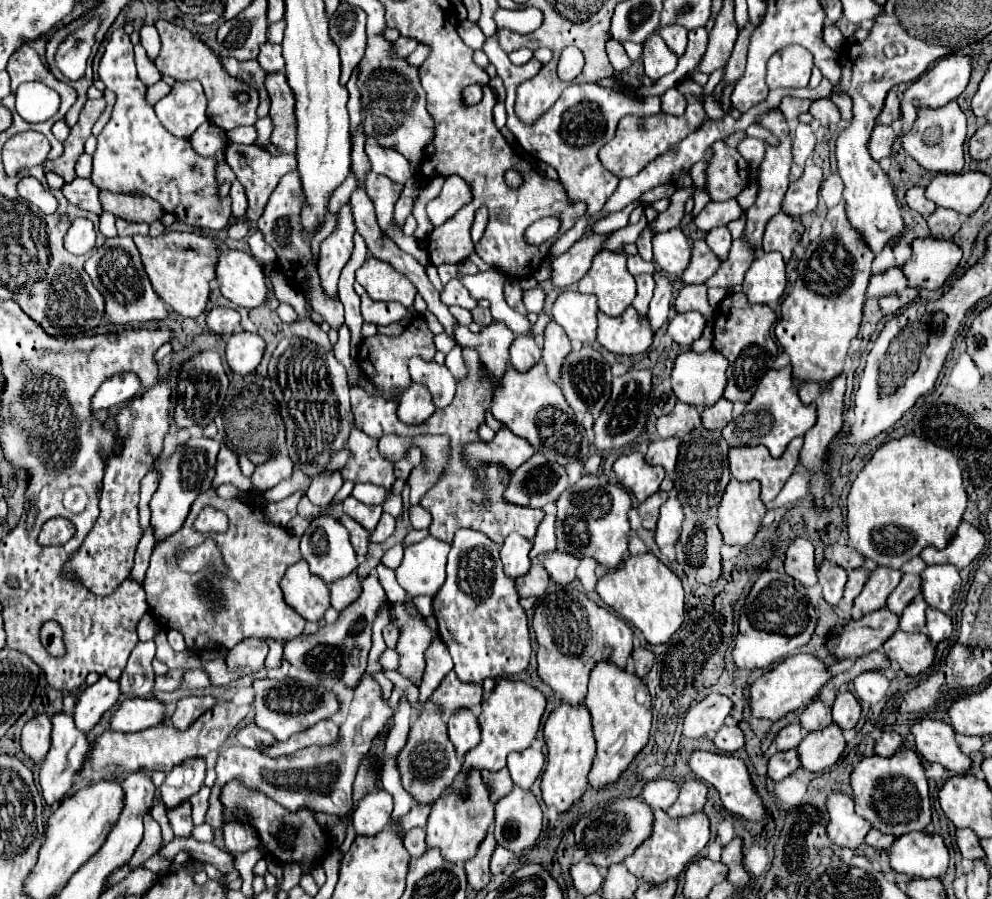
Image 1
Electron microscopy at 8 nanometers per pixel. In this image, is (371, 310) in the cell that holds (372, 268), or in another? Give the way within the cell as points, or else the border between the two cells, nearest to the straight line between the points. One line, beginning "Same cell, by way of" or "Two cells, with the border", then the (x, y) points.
Two cells, with the border (367, 294), (370, 298), (372, 298), (372, 300), (375, 301), (396, 301), (400, 302), (401, 305), (407, 307)

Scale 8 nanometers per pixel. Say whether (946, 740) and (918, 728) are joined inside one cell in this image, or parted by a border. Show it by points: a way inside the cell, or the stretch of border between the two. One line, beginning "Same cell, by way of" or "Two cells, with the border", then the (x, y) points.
Same cell, by way of (944, 741)

